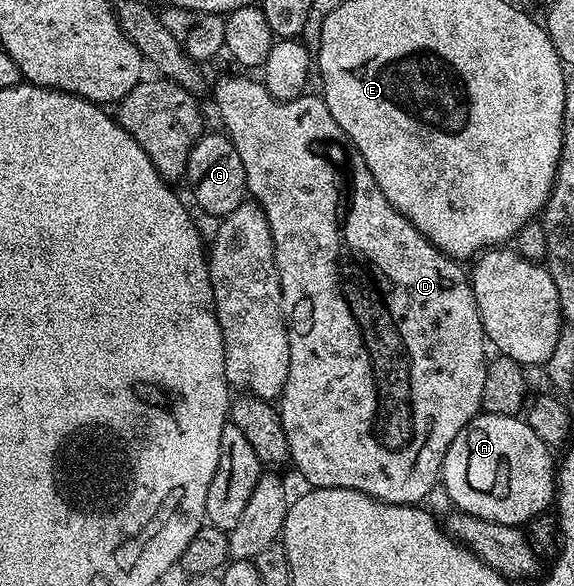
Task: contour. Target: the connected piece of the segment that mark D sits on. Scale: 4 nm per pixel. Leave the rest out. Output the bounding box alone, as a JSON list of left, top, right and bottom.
[214,76,488,506]

